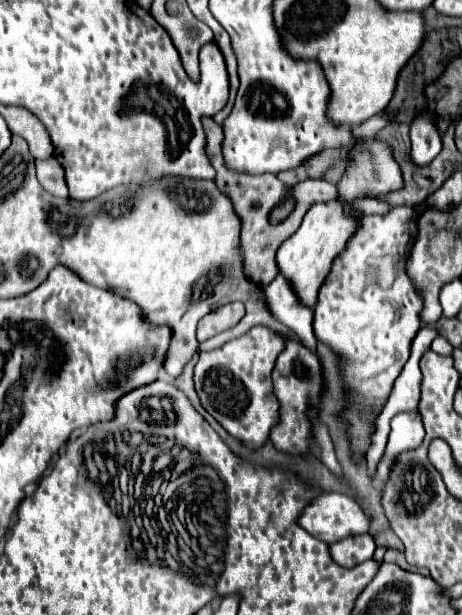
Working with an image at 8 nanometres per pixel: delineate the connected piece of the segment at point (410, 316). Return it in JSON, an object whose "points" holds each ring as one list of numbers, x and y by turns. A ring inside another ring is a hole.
{"points":[[394,207,386,215,366,215,356,237,348,243,348,249,334,261,332,273,326,277,324,285,318,293,318,303,314,307,314,333,320,341,330,345,342,359,344,379,352,391,352,407,346,411,346,419,350,423,352,447,356,455,364,455,372,429,368,425,370,419,376,417,376,409,386,403,386,397,392,391,394,379,400,375,404,363,410,357,410,345,416,333,422,327,420,311,424,307,424,299,420,289,416,289,414,281,406,273,406,259,412,243,416,241,416,221,418,211,412,207]]}

